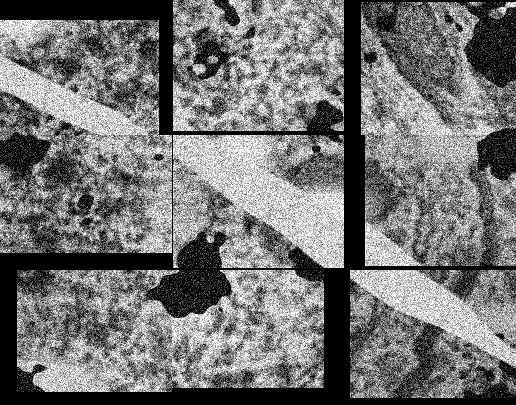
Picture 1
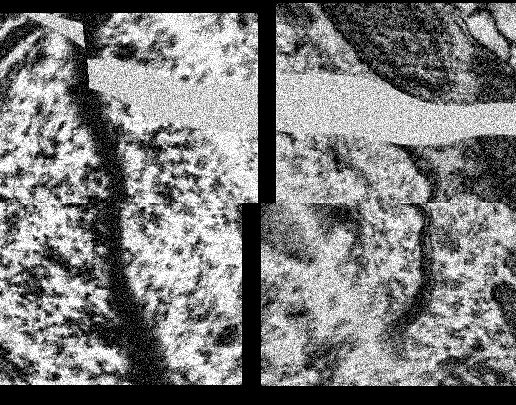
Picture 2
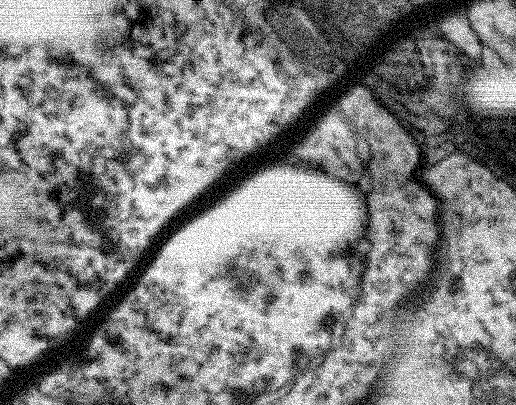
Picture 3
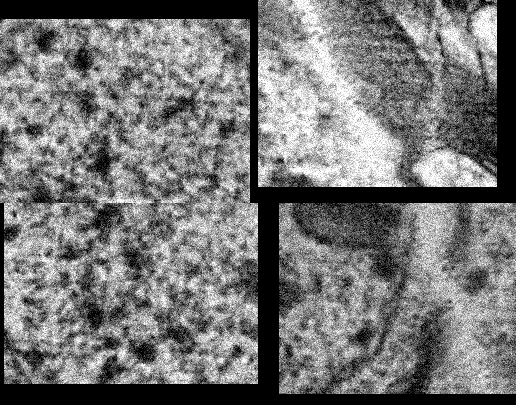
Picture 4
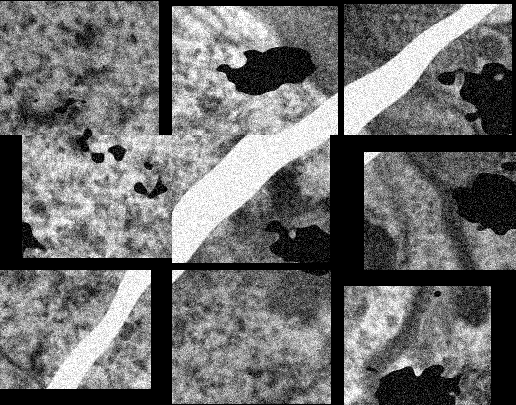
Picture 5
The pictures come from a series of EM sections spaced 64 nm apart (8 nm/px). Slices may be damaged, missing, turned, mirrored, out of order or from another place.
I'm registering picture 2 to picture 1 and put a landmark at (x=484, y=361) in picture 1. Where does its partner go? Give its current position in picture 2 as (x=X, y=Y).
(x=462, y=351)

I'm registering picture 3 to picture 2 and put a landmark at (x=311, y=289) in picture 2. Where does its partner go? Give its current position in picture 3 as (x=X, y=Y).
(x=311, y=262)

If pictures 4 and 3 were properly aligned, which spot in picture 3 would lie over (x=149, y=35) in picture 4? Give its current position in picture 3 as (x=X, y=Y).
(x=168, y=25)

